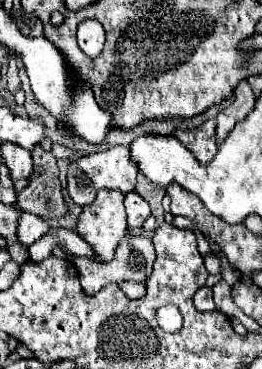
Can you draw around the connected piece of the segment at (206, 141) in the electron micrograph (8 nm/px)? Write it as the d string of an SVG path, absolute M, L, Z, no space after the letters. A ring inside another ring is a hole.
M208 119L206 123L202 123L200 127L196 127L192 131L178 129L176 137L180 139L182 145L186 145L196 155L196 159L202 165L206 165L214 159L216 149L218 149L218 145L216 145L216 121L214 119Z

